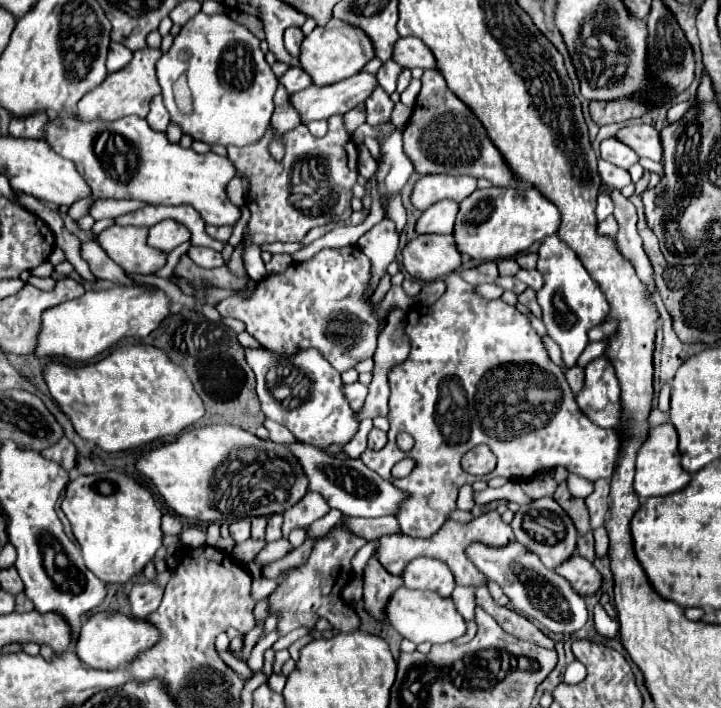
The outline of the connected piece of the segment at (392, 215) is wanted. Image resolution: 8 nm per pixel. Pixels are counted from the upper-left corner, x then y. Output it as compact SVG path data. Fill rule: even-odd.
M401 193L388 198L386 213L387 217L394 221L397 232L401 234L407 221L406 210L401 201Z

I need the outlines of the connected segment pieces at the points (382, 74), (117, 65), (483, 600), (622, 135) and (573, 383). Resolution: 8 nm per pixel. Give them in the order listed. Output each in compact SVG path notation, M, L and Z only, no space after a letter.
M389 60L385 62L379 72L377 72L377 80L379 80L379 86L387 92L387 94L393 94L395 88L397 88L397 76L403 72L401 66L397 66L395 60Z
M111 42L109 46L109 56L107 56L107 70L109 72L117 72L121 68L125 68L131 60L133 52L129 48L125 48L123 44L117 44L117 42Z
M483 586L483 588L477 588L475 592L477 596L477 606L481 606L489 616L495 618L495 622L507 632L507 634L513 634L521 640L529 640L529 642L535 642L539 646L545 646L545 648L553 648L555 642L551 638L547 638L533 622L529 622L525 616L513 612L511 608L505 608L505 606L499 606L495 604L495 600L491 598L489 590Z
M643 122L627 124L615 134L615 138L633 148L637 156L647 156L655 162L661 162L661 140L653 124L643 124Z
M573 366L573 368L569 368L569 370L565 372L565 376L567 376L567 382L569 382L571 390L577 394L577 392L581 390L581 386L583 386L583 380L585 380L585 370L583 370L581 366Z

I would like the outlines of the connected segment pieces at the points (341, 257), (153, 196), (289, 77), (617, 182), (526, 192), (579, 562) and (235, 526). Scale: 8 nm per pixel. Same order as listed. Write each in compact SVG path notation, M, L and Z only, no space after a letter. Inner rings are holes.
M345 246L345 248L337 248L337 250L333 250L333 248L323 248L323 250L319 250L311 260L307 260L307 262L293 262L285 272L281 272L281 274L271 274L271 276L263 278L261 282L255 284L255 290L251 292L251 296L233 294L233 296L225 298L223 302L217 304L217 310L219 310L221 316L231 316L231 318L241 320L241 322L245 324L245 330L247 330L261 346L265 346L265 348L269 348L269 350L273 350L273 352L279 352L279 354L295 354L295 352L305 350L305 348L317 348L317 350L327 358L327 362L329 362L335 370L345 372L345 370L349 370L349 368L355 368L357 362L361 362L361 360L373 356L373 352L375 352L375 348L377 348L377 334L379 334L377 328L379 328L381 320L385 320L385 318L377 318L377 310L379 310L379 308L377 308L377 306L371 306L371 302L365 298L365 294L367 294L367 290L369 290L369 282L371 282L371 264L369 264L369 258L367 258L357 246Z
M59 112L59 120L59 124L53 124L49 120L43 140L59 156L73 160L73 164L79 168L81 176L91 188L89 198L81 198L70 206L69 216L73 220L87 216L93 200L97 198L143 200L149 204L169 206L185 202L191 204L203 216L203 220L213 226L235 226L241 218L241 210L225 198L225 186L235 176L231 160L213 152L201 156L195 154L191 148L185 150L179 144L169 144L165 134L151 130L147 122L139 116L125 116L115 122L81 122L75 112ZM117 134L121 136L121 142L117 142ZM115 152L127 158L125 166L115 166Z
M289 68L285 72L285 76L281 78L281 84L285 84L285 88L289 90L289 94L293 94L293 92L309 88L311 80L309 80L309 74L303 72L303 68Z
M599 160L599 174L601 174L605 184L609 184L609 186L613 186L617 190L631 184L631 176L629 176L627 170L621 170L621 168L605 162L605 160Z
M517 186L517 188L497 188L475 190L461 202L457 222L455 222L455 242L461 254L475 260L499 260L513 258L525 252L531 244L557 234L561 224L561 212L553 202L549 202L537 188Z
M573 554L565 564L557 566L555 572L563 576L573 586L573 590L581 596L597 594L601 590L601 576L597 568L579 554Z
M236 518L229 524L231 538L239 544L251 538L251 518Z

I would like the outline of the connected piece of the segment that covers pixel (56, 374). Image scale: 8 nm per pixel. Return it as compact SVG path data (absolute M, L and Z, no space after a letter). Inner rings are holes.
M149 344L117 346L103 360L85 366L67 366L53 358L43 368L43 378L49 386L51 396L65 412L65 416L71 420L75 432L81 438L95 442L105 452L123 452L129 448L151 444L153 440L163 436L175 436L185 426L195 424L205 414L203 402L193 390L193 384L189 382L185 370L179 364L171 362L161 348Z

